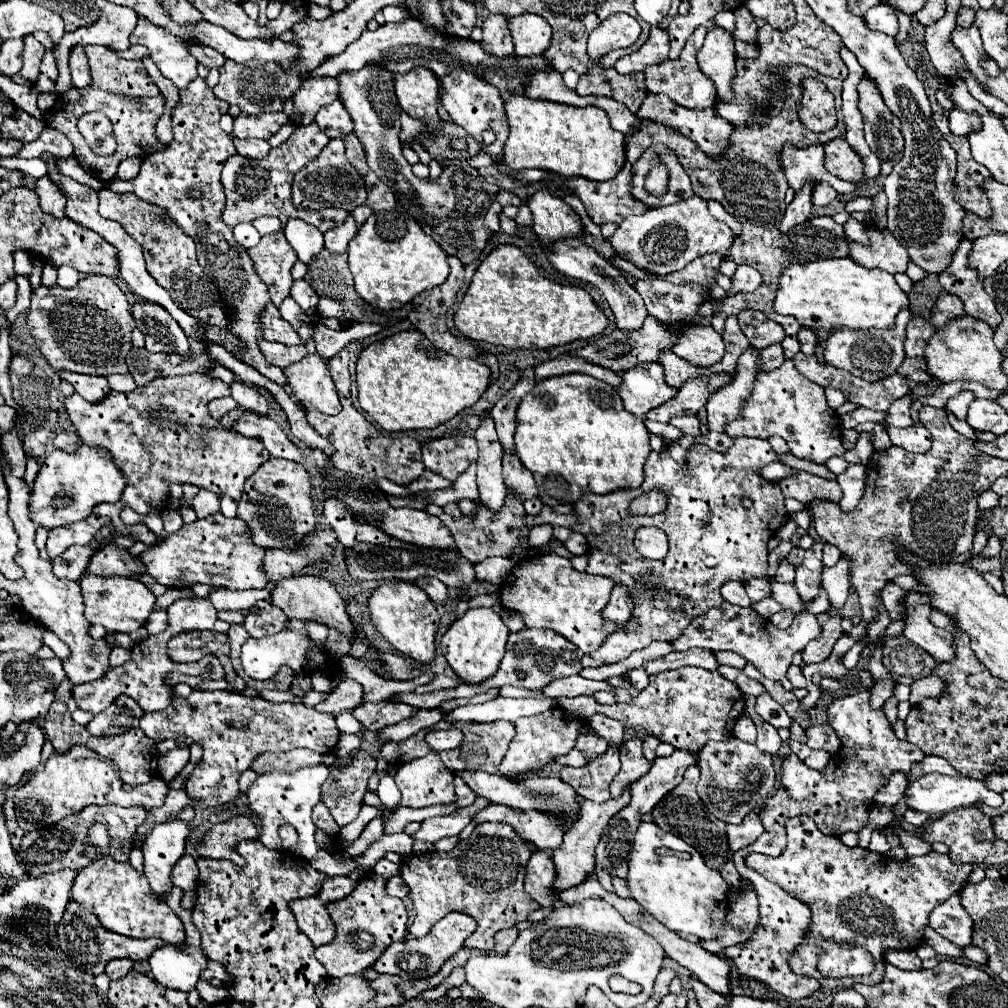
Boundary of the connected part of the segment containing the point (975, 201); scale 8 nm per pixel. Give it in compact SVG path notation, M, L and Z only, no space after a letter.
M934 114L936 126L942 136L950 142L958 156L958 174L956 174L956 200L970 212L978 216L990 216L990 204L982 192L982 180L990 176L986 166L978 164L970 154L970 144L966 136L956 136L948 130L948 120L942 114Z

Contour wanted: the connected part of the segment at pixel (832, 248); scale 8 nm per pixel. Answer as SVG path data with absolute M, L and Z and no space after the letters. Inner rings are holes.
M790 66L788 70L780 70L780 74L790 82L788 84L788 98L786 100L770 100L772 108L770 108L770 118L764 124L752 124L746 130L734 130L732 134L732 144L730 150L726 154L726 158L722 160L708 160L702 152L698 152L694 142L686 142L686 138L678 132L674 132L672 128L666 128L658 122L652 120L642 120L640 130L628 140L626 138L626 158L630 162L636 162L640 158L640 154L650 148L652 144L662 144L670 150L674 150L680 158L682 168L686 170L686 174L692 180L694 186L694 194L704 198L704 200L718 200L722 202L722 206L744 226L744 234L740 234L734 240L734 248L730 250L730 256L736 264L750 264L752 268L756 268L762 274L762 286L750 294L734 294L730 300L722 300L722 302L704 302L702 306L698 306L698 316L702 316L704 320L712 320L714 314L724 312L724 314L738 314L740 310L752 308L752 310L760 310L764 312L770 320L782 324L786 338L782 342L782 348L786 352L786 358L792 358L798 350L798 330L800 324L794 316L780 316L776 314L776 310L772 308L778 284L780 284L780 274L782 270L786 270L786 266L798 262L798 264L806 264L806 262L814 262L820 258L846 258L850 254L850 242L844 234L844 228L840 224L836 224L830 216L820 216L820 218L810 218L804 224L794 226L788 234L782 236L780 232L780 220L782 214L786 210L784 204L784 192L788 190L786 178L782 176L782 168L778 164L778 152L782 150L782 146L786 142L794 142L794 146L806 146L806 144L814 144L814 142L830 142L838 136L844 136L846 132L846 124L842 122L842 112L840 112L840 94L842 94L842 80L831 77L824 77L816 74L814 70L806 68L806 66ZM802 76L802 78L813 77L823 82L826 87L834 94L836 98L836 120L838 124L828 130L828 132L810 132L798 118L798 104L802 98L804 88L794 86L794 80Z

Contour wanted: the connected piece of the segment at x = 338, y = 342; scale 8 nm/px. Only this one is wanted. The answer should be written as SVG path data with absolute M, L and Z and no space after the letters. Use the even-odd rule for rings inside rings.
M322 318L318 320L318 324L314 324L314 336L316 336L316 350L326 356L332 358L336 352L346 347L350 341L364 339L381 331L382 326L374 323L360 323L352 325L341 331L330 330Z

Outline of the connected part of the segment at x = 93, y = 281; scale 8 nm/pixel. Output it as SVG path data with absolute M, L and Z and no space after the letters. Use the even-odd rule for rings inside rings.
M88 276L82 278L74 288L64 290L60 286L46 288L40 286L32 292L32 306L28 310L28 330L36 340L40 352L48 358L54 370L66 368L78 374L96 374L96 376L110 376L110 374L128 374L126 354L132 350L132 330L136 322L130 314L130 304L118 284L108 276Z

